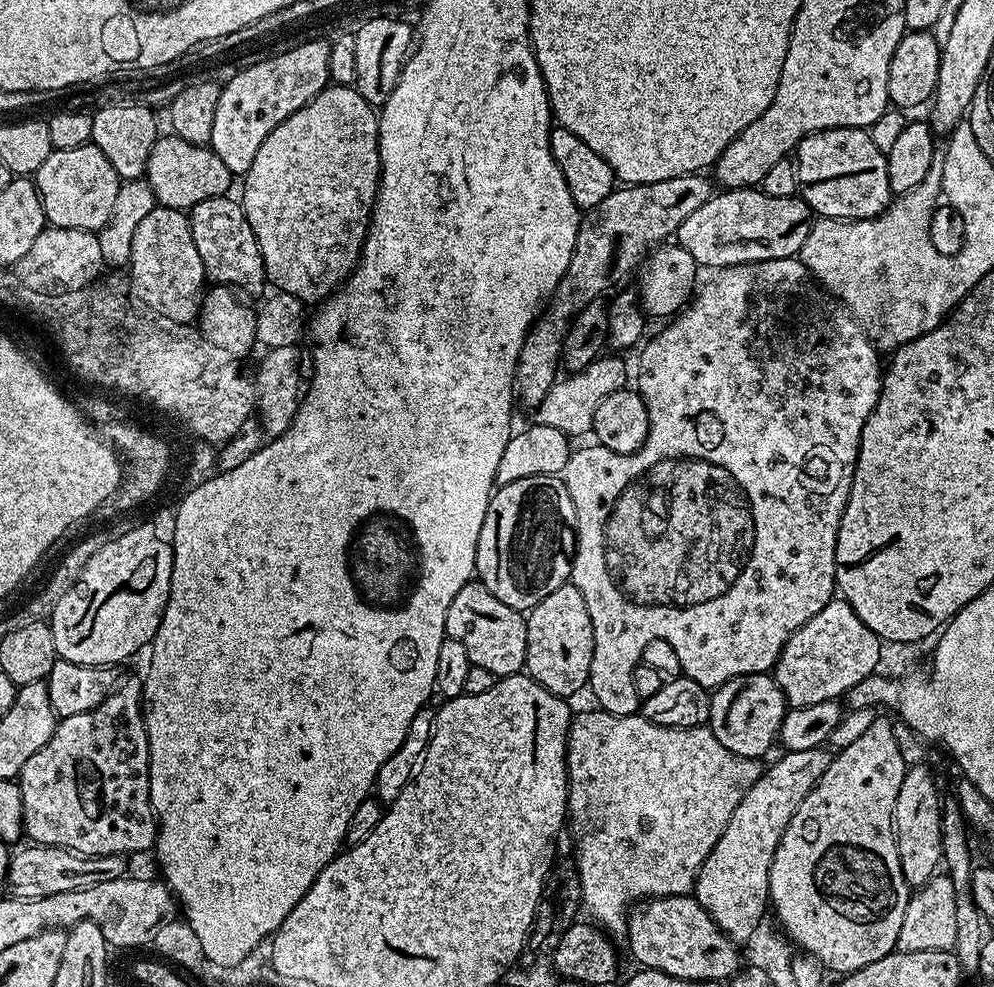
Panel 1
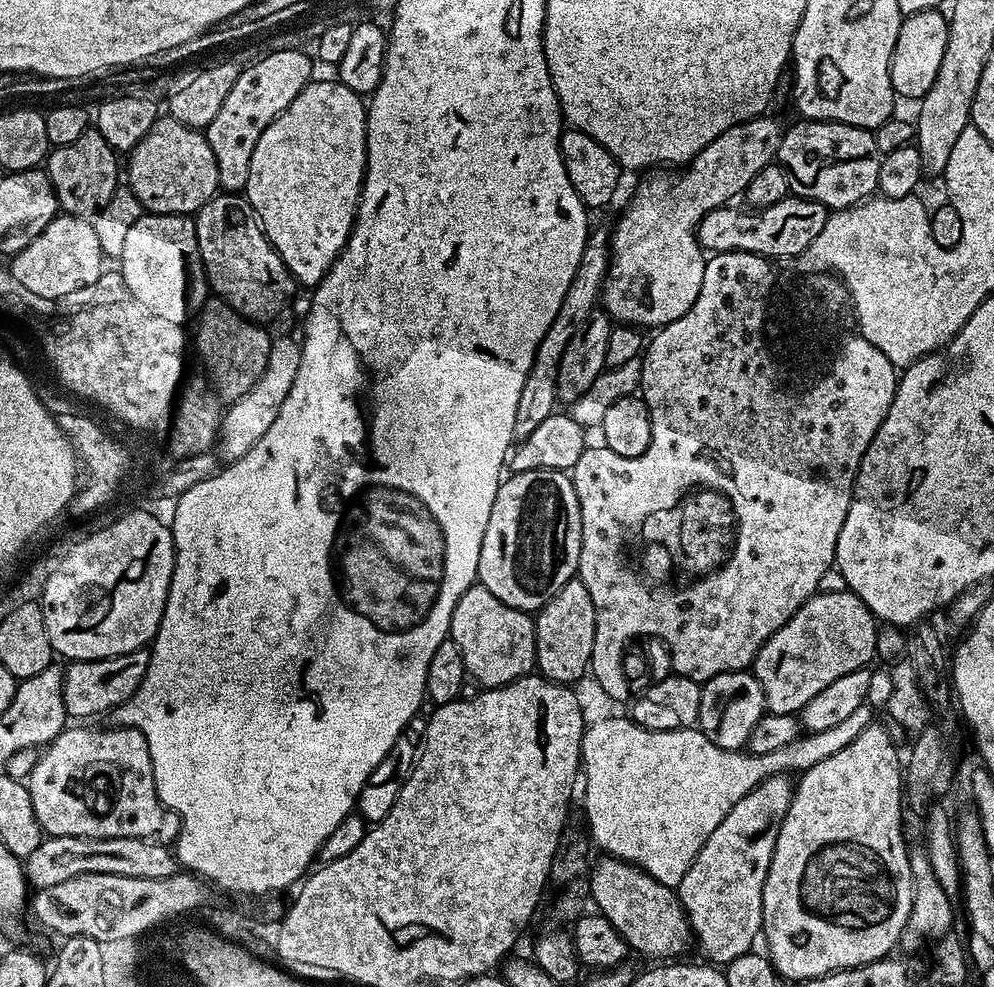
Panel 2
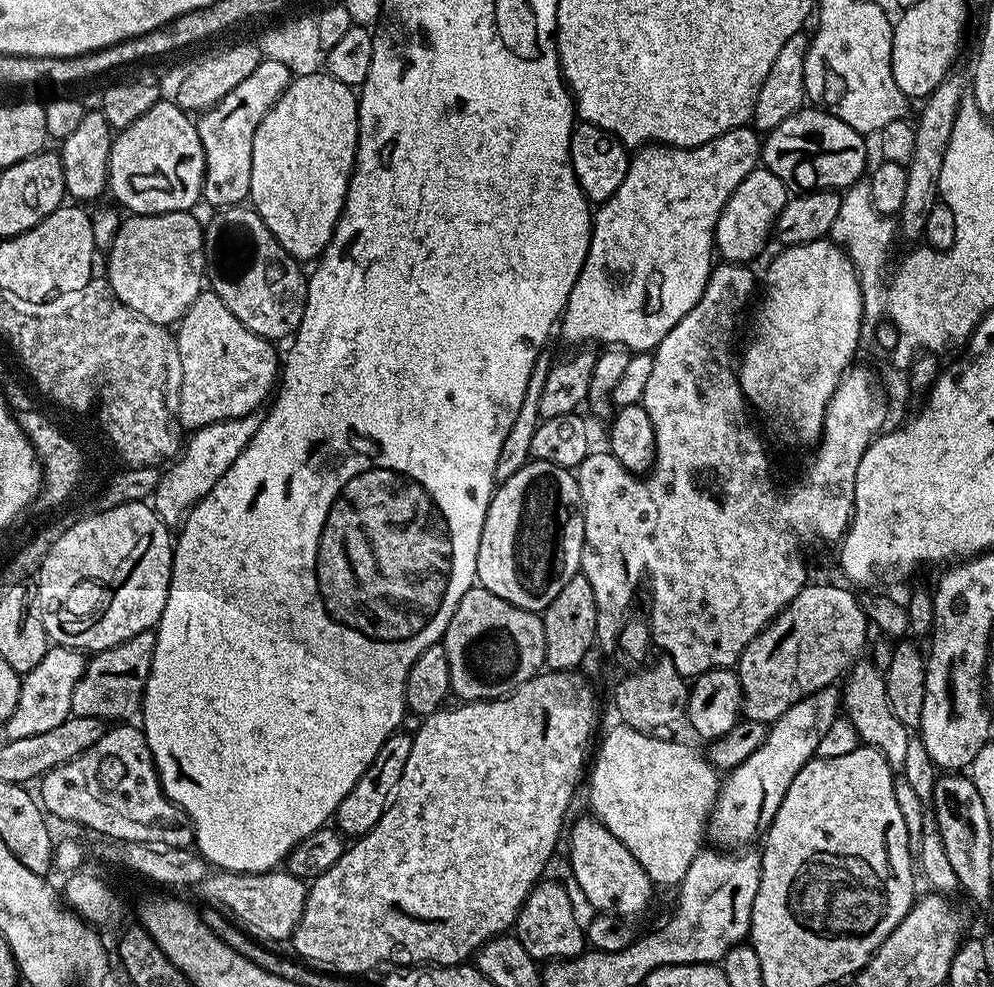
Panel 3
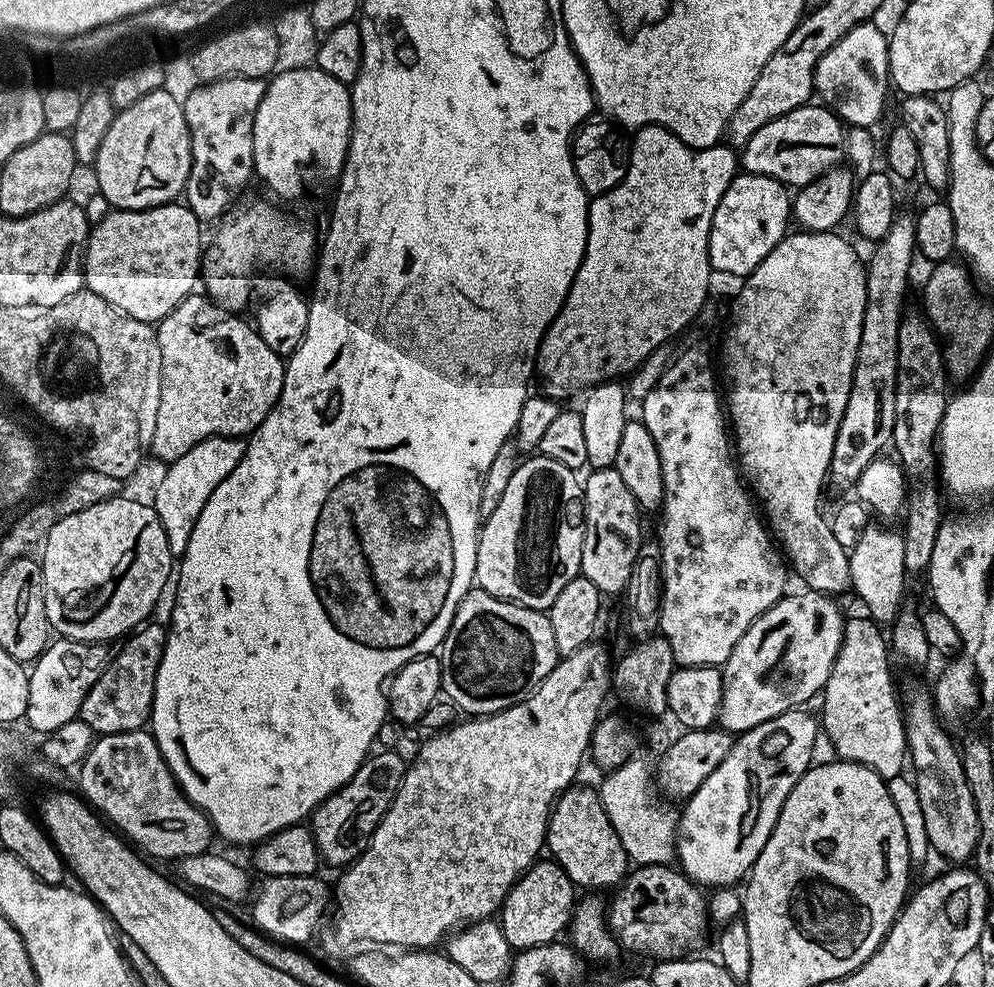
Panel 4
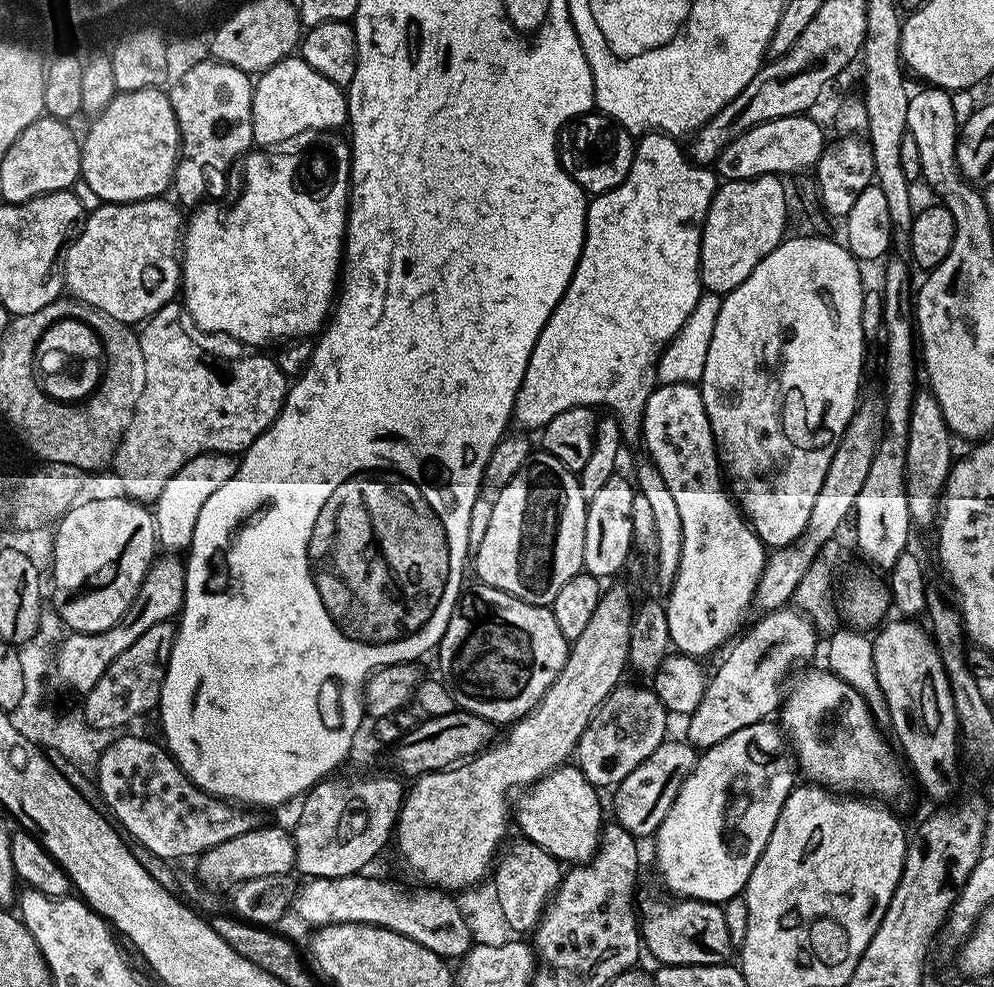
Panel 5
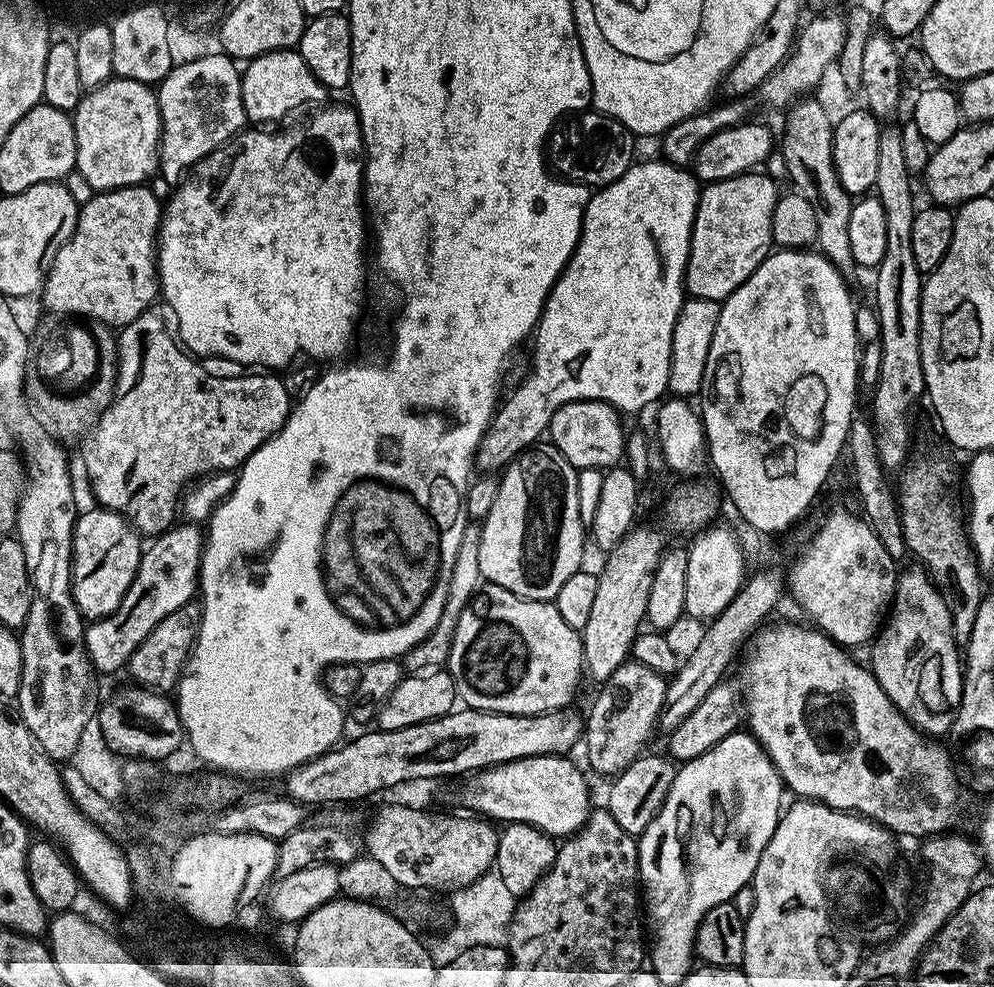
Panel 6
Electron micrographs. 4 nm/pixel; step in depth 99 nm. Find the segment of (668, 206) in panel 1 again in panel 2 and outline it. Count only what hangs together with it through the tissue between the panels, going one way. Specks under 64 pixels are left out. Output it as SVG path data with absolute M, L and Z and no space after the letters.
M589 231L582 262L574 274L574 282L570 282L570 286L566 290L566 298L562 298L562 306L558 310L554 322L550 322L550 330L546 330L542 342L538 342L534 362L530 366L530 374L526 374L526 382L522 382L522 394L518 398L518 411L514 414L514 437L517 441L534 434L537 426L546 422L546 418L550 418L557 411L556 383L562 354L566 354L566 346L570 342L570 338L574 338L578 326L582 326L582 322L586 322L586 318L592 315L601 299L604 277L608 274L609 259L609 233L607 231Z

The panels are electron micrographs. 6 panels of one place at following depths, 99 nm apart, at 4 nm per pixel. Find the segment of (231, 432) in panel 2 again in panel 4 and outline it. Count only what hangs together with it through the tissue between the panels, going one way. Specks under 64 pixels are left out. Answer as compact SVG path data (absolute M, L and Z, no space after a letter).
M211 436L192 446L181 458L171 461L161 478L152 498L152 505L166 533L167 545L174 558L184 555L189 544L193 524L198 520L202 507L214 492L233 472L244 457L247 441L235 436Z

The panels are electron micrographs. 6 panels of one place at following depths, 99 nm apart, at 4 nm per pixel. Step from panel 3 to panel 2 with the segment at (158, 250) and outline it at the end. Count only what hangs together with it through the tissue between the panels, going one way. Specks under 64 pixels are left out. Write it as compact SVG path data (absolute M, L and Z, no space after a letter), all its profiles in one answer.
M188 214L140 216L127 231L118 271L126 282L126 290L130 290L146 310L154 310L158 318L167 318L181 326L187 325L188 315L195 313L210 296L204 263L200 261L196 222Z

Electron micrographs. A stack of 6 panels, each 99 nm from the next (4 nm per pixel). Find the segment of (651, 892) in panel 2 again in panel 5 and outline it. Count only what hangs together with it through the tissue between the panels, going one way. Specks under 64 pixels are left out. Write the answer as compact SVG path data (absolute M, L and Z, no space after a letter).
M576 766L555 768L548 776L537 780L514 804L514 822L520 826L523 839L536 843L568 866L584 864L600 847L600 834L606 823L600 809L601 793Z

